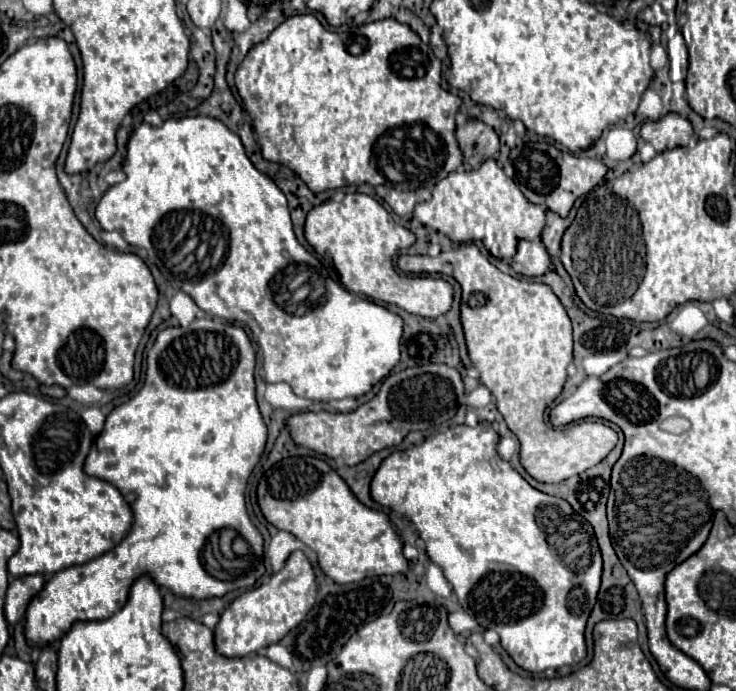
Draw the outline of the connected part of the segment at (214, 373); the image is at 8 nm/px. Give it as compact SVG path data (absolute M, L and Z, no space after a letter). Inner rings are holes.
M197 318L187 328L169 326L159 332L153 348L147 352L145 386L111 410L83 466L85 474L113 484L123 494L135 516L133 526L113 550L85 564L55 572L45 582L45 588L25 610L25 638L29 646L43 648L53 644L77 620L105 620L113 616L125 606L129 586L141 574L151 576L177 596L197 600L249 588L263 576L263 538L245 510L247 478L267 442L267 426L255 400L253 370L255 352L251 340L237 324ZM227 532L239 534L249 554L235 554L231 542L223 542Z

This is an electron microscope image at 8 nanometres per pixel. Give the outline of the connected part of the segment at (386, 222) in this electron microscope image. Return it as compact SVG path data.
M355 192L347 194L341 202L327 200L325 204L311 208L305 220L305 238L317 254L333 260L333 266L341 276L341 284L349 292L357 292L377 302L397 304L411 314L427 318L437 318L451 308L453 286L443 278L405 278L395 272L393 256L397 250L411 246L415 236L407 228L399 226L391 214L367 194Z

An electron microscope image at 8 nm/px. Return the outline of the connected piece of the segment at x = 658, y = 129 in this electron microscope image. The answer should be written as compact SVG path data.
M667 114L655 122L645 122L639 134L657 152L663 152L677 146L687 146L693 136L693 126L679 114Z

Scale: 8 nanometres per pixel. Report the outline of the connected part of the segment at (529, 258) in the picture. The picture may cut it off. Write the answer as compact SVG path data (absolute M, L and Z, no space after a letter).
M521 240L511 266L517 274L535 278L543 276L549 270L551 258L539 240Z

